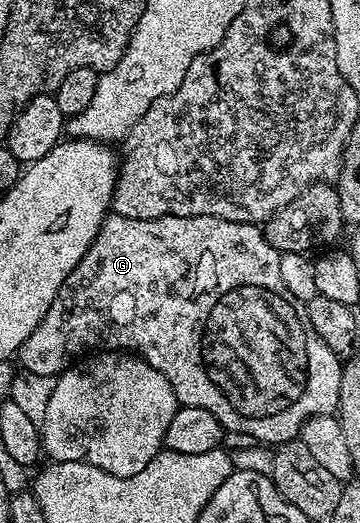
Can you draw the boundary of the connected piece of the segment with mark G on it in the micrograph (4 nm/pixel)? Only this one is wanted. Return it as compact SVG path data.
M108 215L101 230L93 238L89 250L85 250L85 258L81 258L73 274L69 274L69 278L61 282L61 290L57 290L53 306L45 310L45 318L41 318L37 330L33 330L33 334L29 334L29 338L25 338L19 348L18 367L24 373L58 377L60 372L88 354L122 350L143 357L149 362L149 366L153 366L153 370L161 370L161 374L169 378L169 386L173 386L173 394L179 399L180 405L209 410L209 414L213 414L213 418L221 422L224 433L236 432L239 436L248 436L248 441L266 446L278 446L294 440L306 420L314 416L332 415L338 409L343 364L340 353L329 350L329 346L325 346L325 342L317 338L317 330L313 330L313 322L309 322L306 303L294 296L289 291L289 286L285 286L285 281L281 278L280 255L276 248L269 246L269 242L263 237L263 228L257 224L229 222L216 216L166 216L142 220Z

